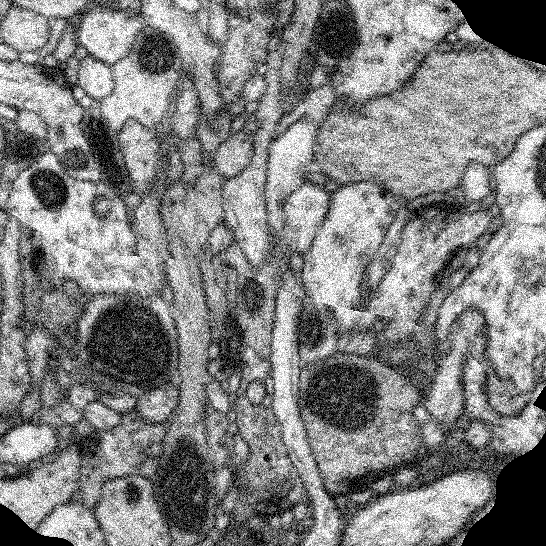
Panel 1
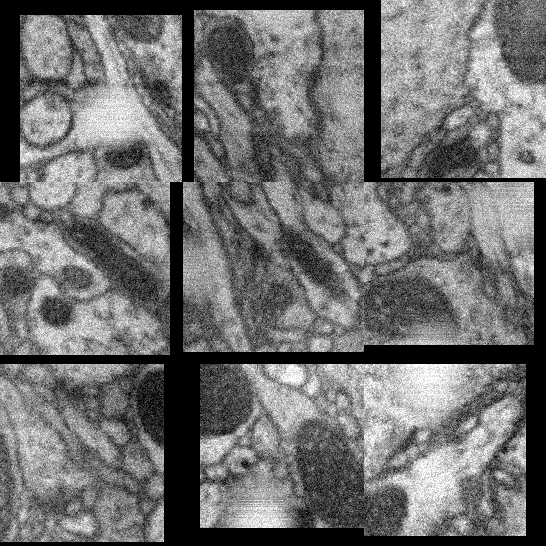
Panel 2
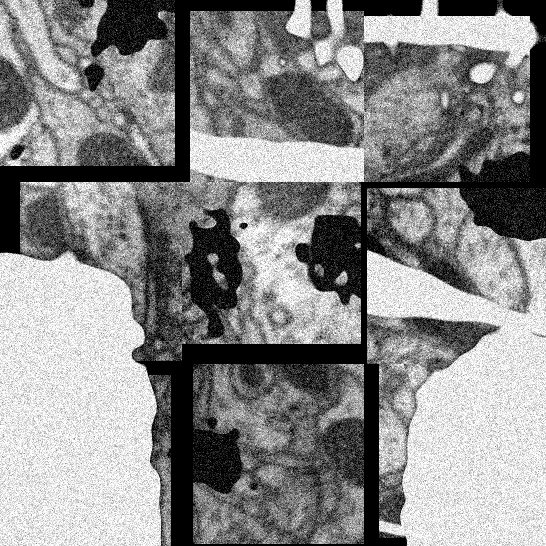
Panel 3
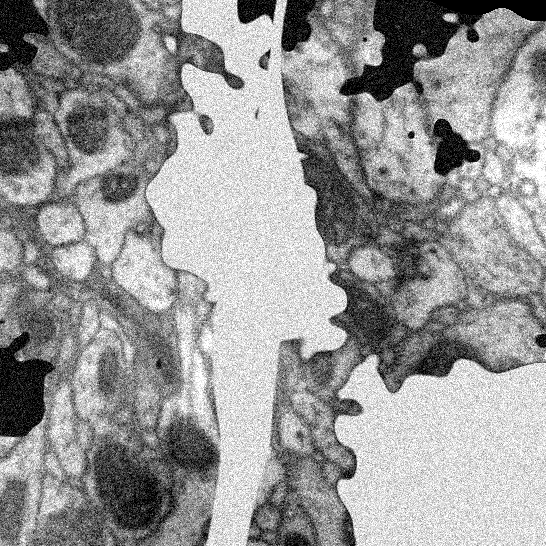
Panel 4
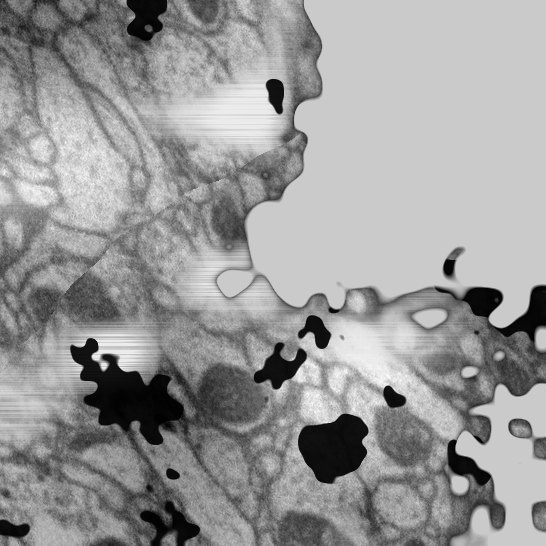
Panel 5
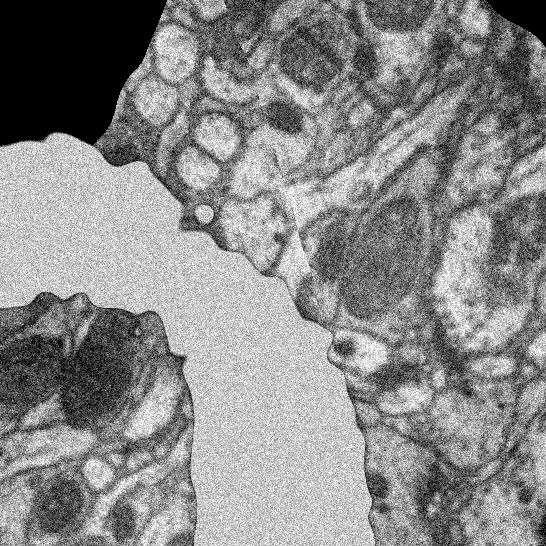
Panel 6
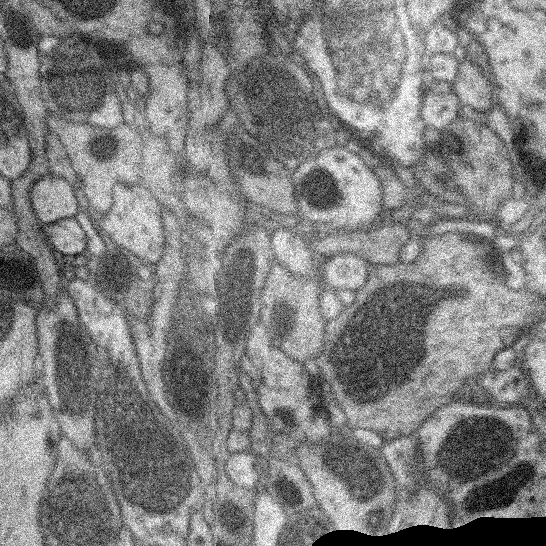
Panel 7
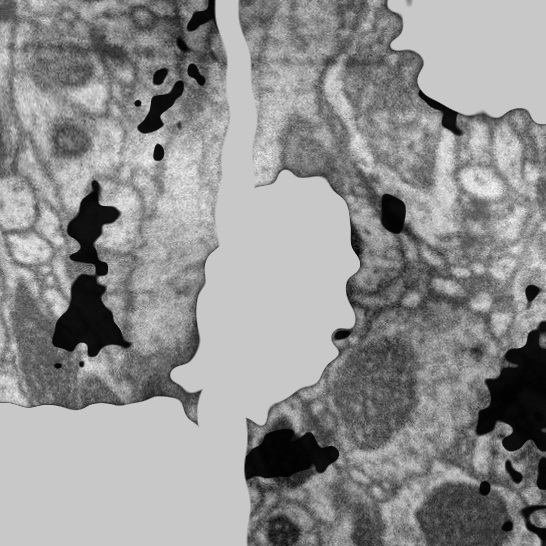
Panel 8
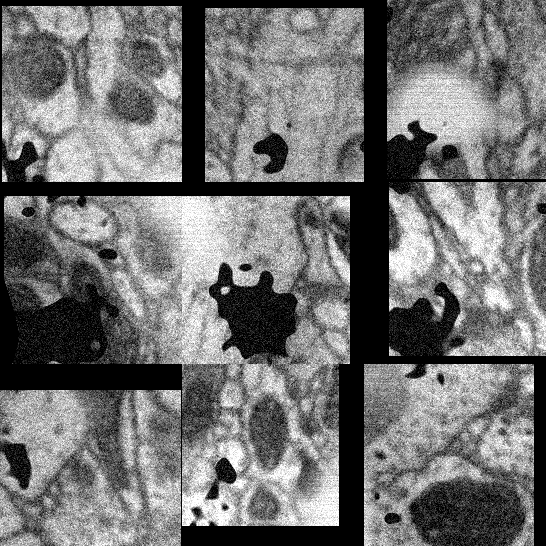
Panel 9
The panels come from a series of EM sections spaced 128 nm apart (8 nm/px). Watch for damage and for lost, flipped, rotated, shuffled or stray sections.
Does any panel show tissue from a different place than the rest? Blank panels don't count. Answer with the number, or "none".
5

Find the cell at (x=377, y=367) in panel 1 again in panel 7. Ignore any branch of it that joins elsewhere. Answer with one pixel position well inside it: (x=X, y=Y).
(x=391, y=361)

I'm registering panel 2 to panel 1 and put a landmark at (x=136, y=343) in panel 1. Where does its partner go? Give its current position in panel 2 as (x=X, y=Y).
(x=215, y=395)

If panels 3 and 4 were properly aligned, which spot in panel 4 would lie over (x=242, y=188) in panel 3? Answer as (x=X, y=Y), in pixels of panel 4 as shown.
(x=499, y=72)

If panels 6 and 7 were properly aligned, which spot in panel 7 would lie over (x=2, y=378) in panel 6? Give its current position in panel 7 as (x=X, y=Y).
(x=73, y=535)

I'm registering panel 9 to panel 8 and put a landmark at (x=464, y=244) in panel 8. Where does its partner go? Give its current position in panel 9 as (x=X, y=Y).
(x=483, y=227)

